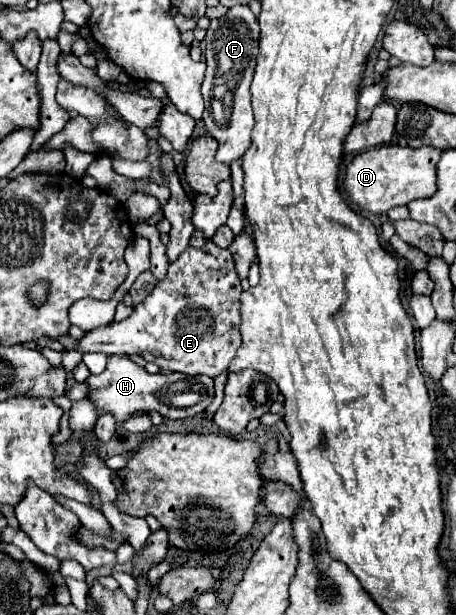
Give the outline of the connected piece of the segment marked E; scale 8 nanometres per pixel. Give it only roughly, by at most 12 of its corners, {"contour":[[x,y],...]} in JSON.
{"contour":[[187,248],[77,352],[219,376],[241,346],[241,278]]}

